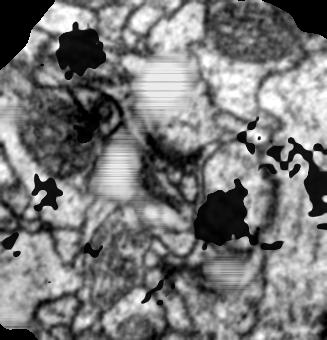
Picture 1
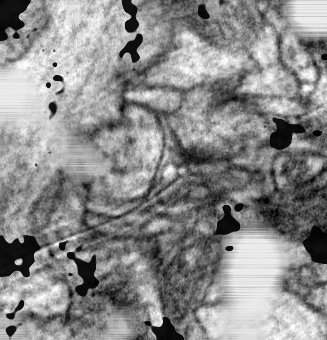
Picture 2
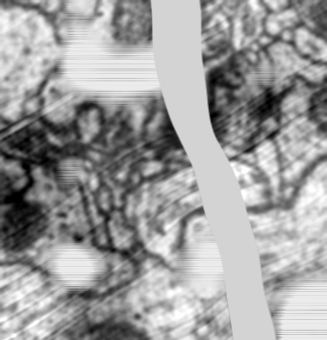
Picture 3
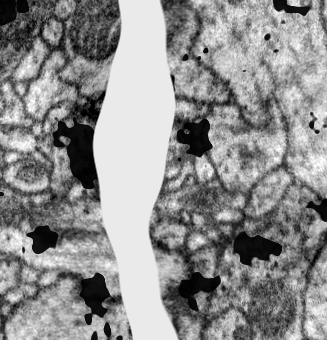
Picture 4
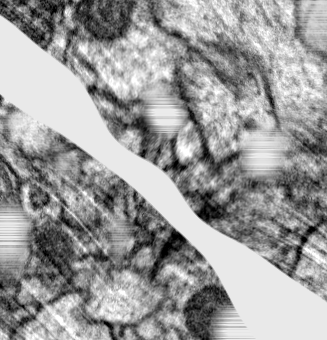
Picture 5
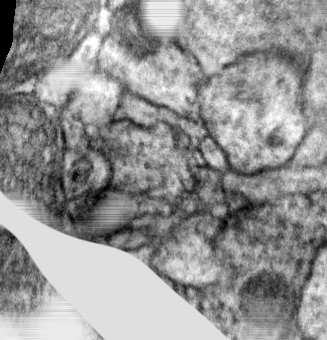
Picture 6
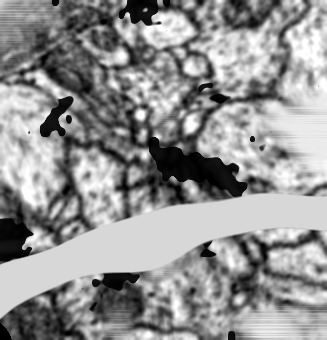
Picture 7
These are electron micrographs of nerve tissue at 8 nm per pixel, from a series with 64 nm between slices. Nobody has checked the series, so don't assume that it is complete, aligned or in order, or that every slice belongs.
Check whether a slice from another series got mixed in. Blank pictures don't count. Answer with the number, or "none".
none

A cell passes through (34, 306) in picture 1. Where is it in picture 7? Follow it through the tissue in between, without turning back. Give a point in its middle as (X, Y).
(17, 126)

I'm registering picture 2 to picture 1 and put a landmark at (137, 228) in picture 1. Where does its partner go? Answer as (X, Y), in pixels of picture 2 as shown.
(190, 231)

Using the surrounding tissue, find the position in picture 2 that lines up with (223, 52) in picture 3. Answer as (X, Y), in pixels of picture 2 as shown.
(280, 161)

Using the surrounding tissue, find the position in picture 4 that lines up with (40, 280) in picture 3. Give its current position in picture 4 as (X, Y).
(316, 277)

